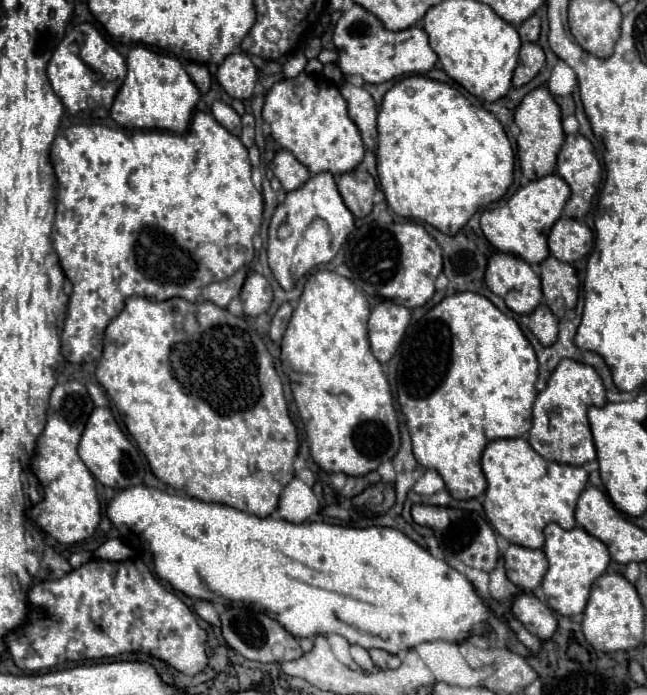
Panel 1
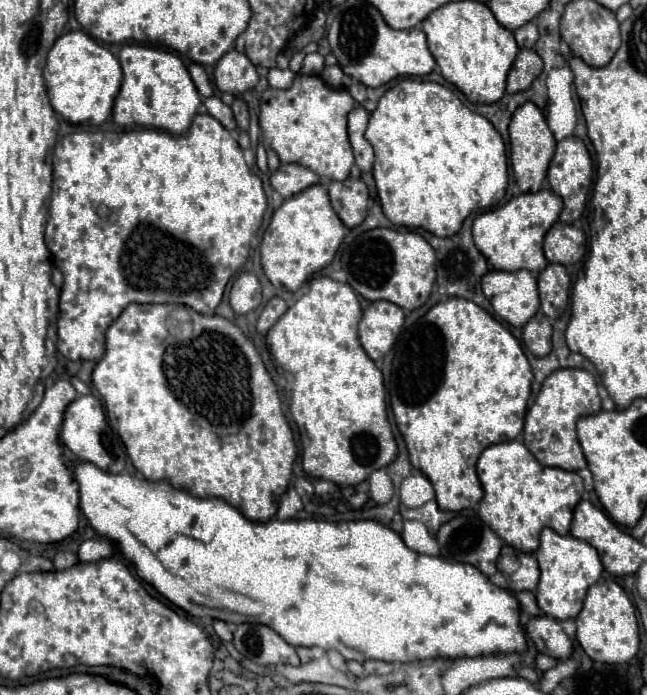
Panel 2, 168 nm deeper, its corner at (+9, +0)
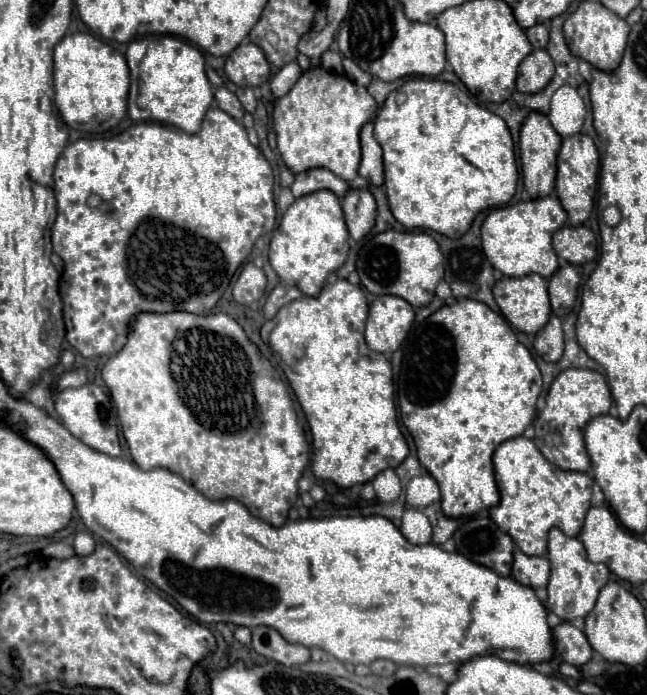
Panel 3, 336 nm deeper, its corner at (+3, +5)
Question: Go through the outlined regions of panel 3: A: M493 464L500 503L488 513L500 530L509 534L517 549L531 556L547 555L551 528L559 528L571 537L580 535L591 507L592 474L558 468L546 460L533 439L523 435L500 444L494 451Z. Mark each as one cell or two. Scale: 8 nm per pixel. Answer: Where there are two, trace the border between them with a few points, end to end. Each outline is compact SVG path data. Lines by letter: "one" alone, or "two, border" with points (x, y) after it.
A: one

